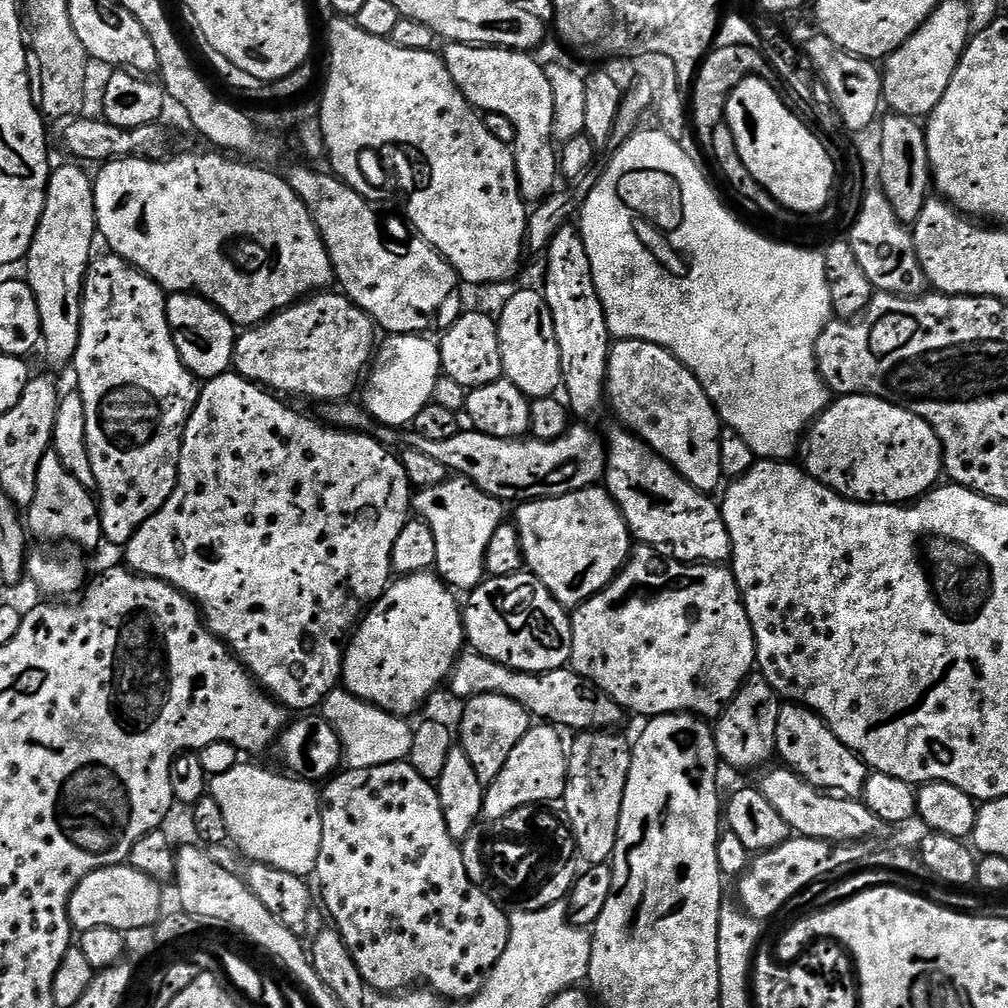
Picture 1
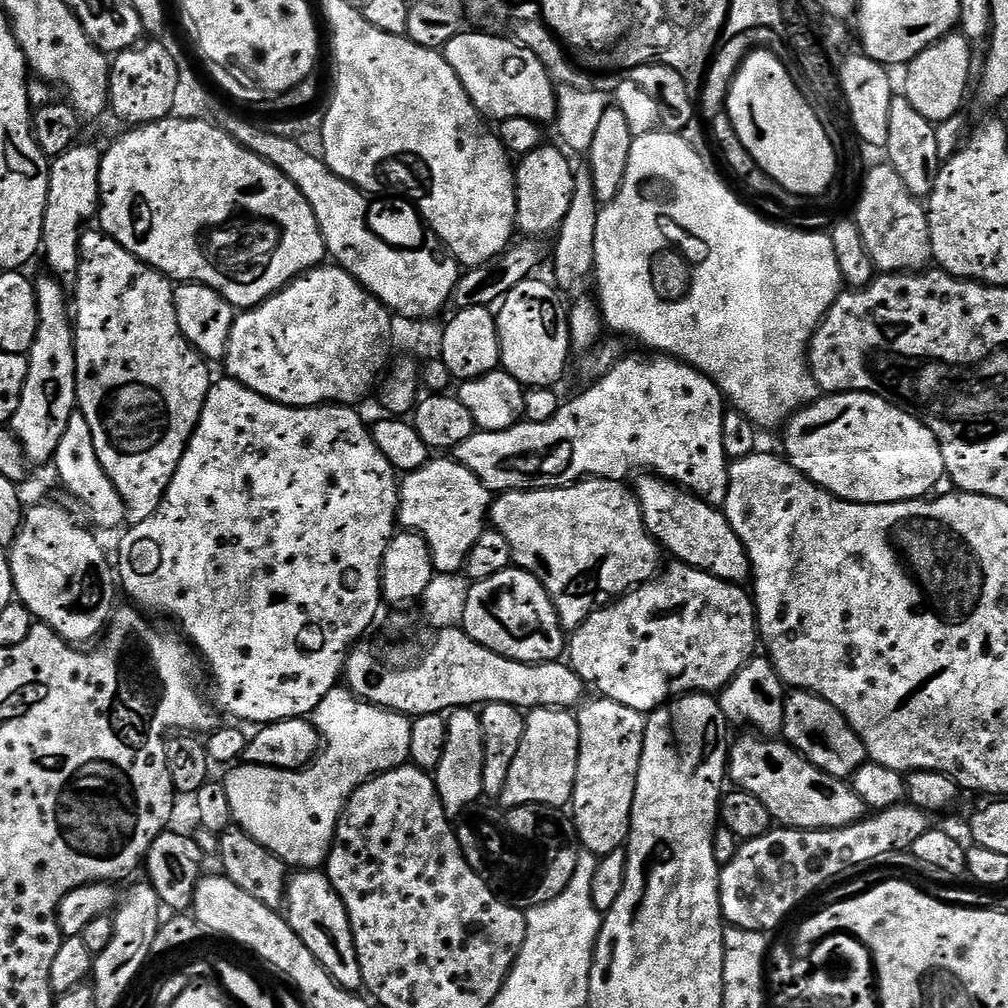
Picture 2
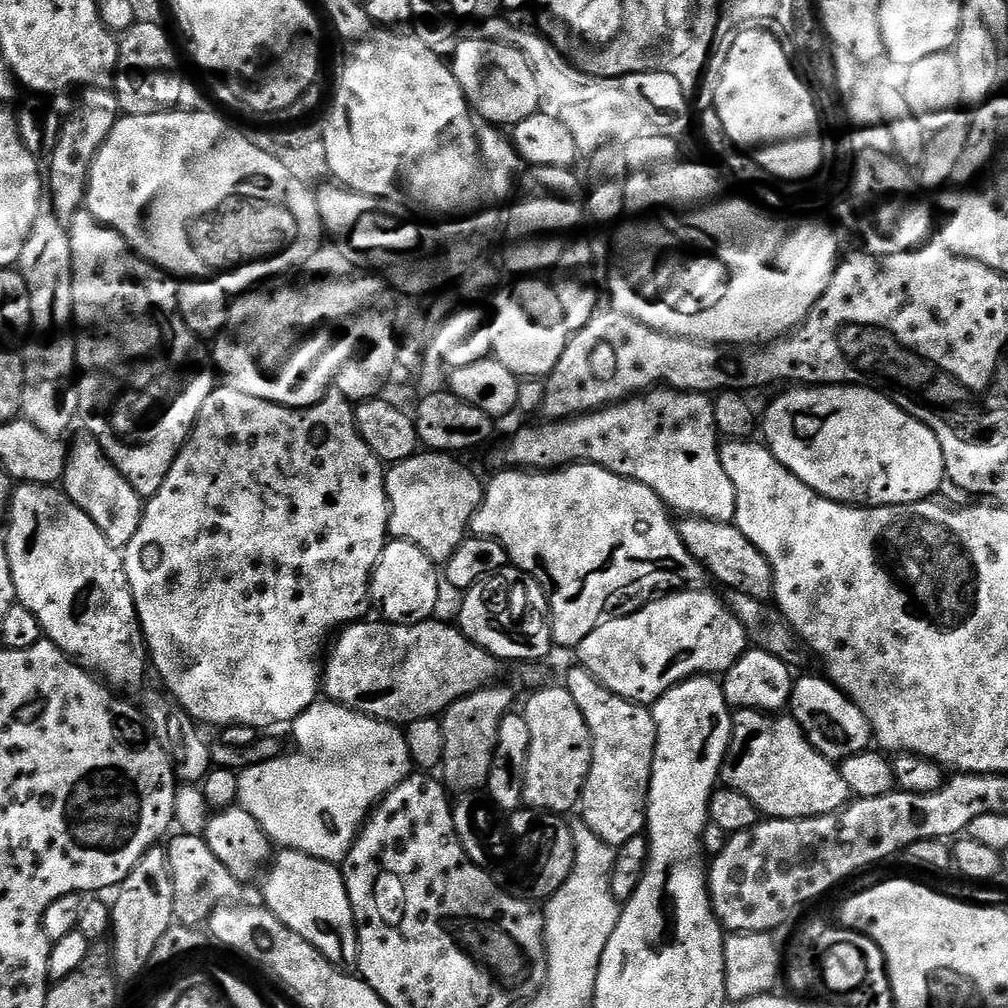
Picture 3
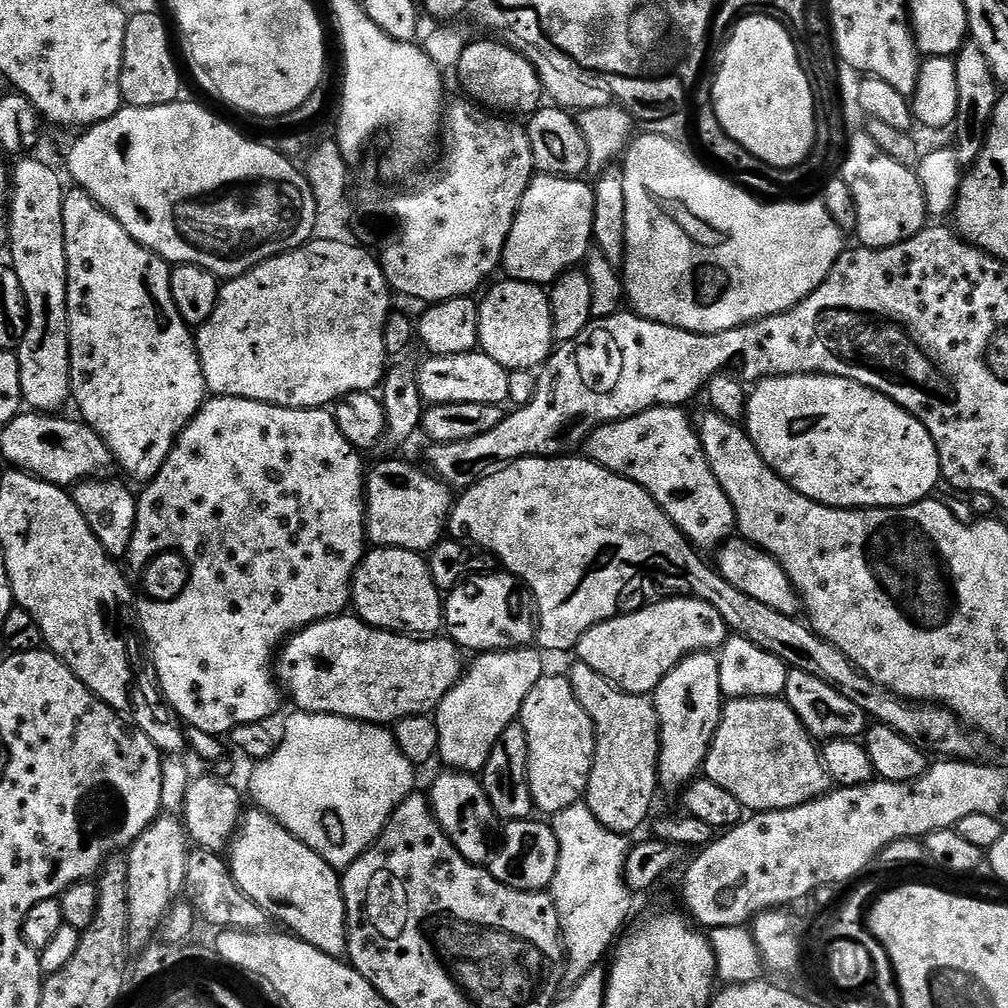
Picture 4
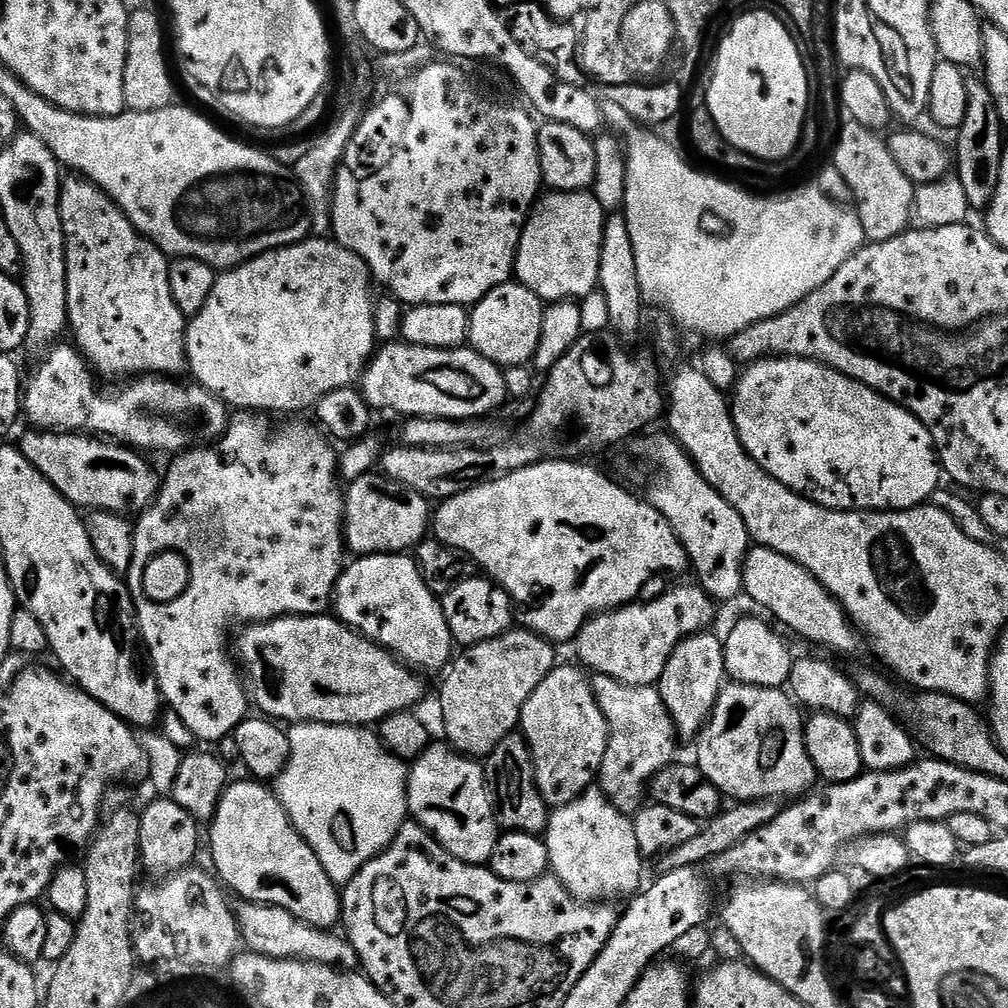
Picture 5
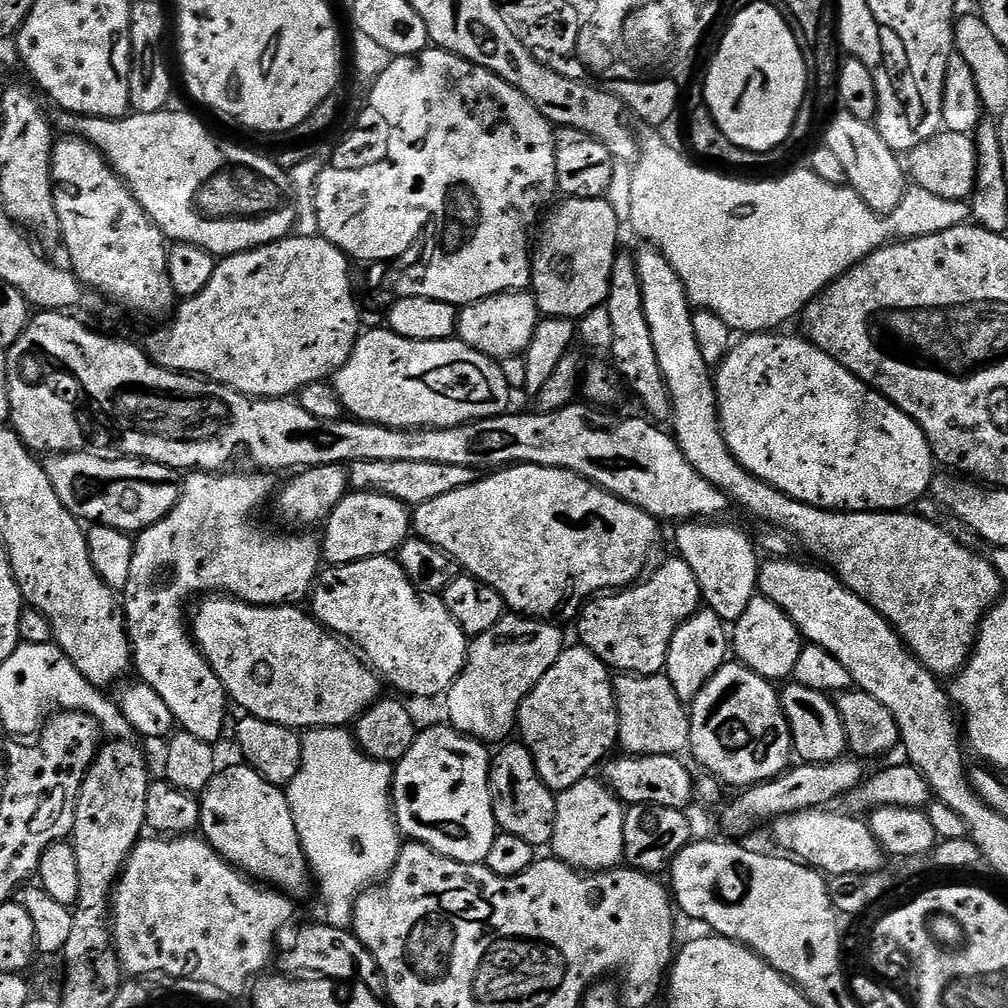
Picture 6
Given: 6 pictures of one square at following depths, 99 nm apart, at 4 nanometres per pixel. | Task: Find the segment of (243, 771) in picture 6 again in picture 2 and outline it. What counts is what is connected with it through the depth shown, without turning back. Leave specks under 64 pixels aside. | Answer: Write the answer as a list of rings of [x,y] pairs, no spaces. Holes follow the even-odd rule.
[[[300,870],[289,879],[286,885],[286,919],[294,934],[302,938],[306,950],[314,954],[316,961],[327,970],[330,978],[334,978],[339,988],[354,993],[364,988],[348,911],[323,871]]]

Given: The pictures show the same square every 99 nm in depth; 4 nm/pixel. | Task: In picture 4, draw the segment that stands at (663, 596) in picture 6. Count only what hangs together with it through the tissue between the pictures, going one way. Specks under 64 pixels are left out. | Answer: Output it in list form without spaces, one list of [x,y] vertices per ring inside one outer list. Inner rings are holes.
[[[676,594],[671,598],[673,600],[660,600],[657,604],[648,604],[645,608],[638,609],[637,612],[628,612],[625,616],[617,614],[611,620],[596,624],[578,642],[574,650],[575,655],[582,662],[586,662],[586,666],[598,670],[602,678],[606,678],[623,692],[635,696],[655,693],[662,678],[666,678],[666,674],[670,674],[670,670],[674,670],[678,662],[693,656],[695,652],[712,652],[719,649],[730,635],[722,614],[718,614],[718,610],[710,606],[710,602],[696,600],[687,594]]]

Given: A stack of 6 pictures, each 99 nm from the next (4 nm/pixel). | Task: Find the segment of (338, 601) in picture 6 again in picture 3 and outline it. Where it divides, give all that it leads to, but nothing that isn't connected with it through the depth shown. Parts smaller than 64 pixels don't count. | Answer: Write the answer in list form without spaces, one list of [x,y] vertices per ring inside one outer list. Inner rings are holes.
[[[389,539],[372,571],[368,595],[373,609],[381,612],[389,624],[420,624],[437,615],[442,576],[438,566],[418,546],[405,540]]]

